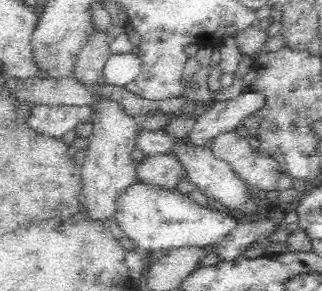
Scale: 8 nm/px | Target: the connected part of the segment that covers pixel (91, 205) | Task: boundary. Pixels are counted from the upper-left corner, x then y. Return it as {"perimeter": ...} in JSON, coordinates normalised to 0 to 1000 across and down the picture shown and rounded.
{"perimeter":[[[311,323],[286,340],[273,364],[283,381],[276,416],[289,430],[289,447],[276,464],[273,526],[252,567],[258,711],[261,729],[286,749],[326,759],[351,742],[363,670],[425,615],[425,567],[404,540],[404,526],[419,509],[432,419],[385,378],[379,357],[335,337],[329,323]]]}

